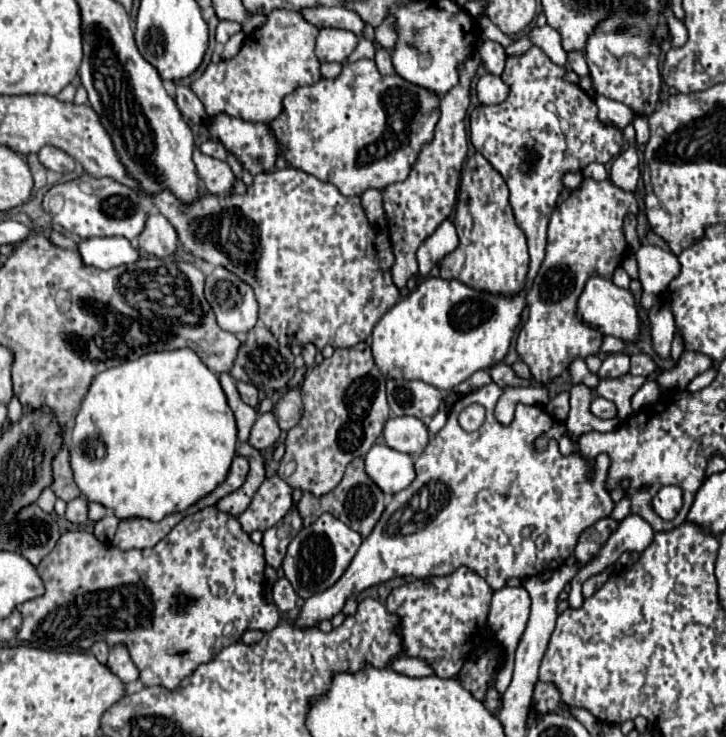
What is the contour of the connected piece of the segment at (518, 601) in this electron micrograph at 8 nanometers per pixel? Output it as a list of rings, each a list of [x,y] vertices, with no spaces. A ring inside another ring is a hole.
[[[505,586],[497,590],[491,600],[487,624],[495,640],[507,650],[506,663],[495,678],[495,688],[501,696],[512,680],[515,648],[521,640],[521,634],[525,632],[525,624],[529,618],[529,606],[531,606],[531,600],[523,586],[519,588]]]

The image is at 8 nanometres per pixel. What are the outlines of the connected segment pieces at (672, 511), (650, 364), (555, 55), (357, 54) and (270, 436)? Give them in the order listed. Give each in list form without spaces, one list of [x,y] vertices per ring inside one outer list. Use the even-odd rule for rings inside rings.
[[[663,486],[655,496],[653,496],[653,510],[663,518],[671,520],[679,512],[683,504],[683,490],[679,486]]]
[[[635,354],[635,356],[631,356],[631,374],[633,376],[649,376],[649,374],[653,374],[655,372],[655,362],[653,362],[653,358],[651,356],[647,356],[647,354]]]
[[[545,24],[545,26],[533,26],[527,32],[527,38],[531,40],[531,44],[537,44],[555,64],[561,64],[561,66],[567,64],[567,52],[561,46],[561,36],[549,24]]]
[[[361,38],[359,44],[357,44],[357,48],[353,50],[353,54],[347,58],[347,62],[355,62],[359,58],[373,58],[373,56],[375,56],[375,44],[369,42],[369,40],[365,40],[365,38]]]
[[[267,412],[267,414],[257,416],[257,420],[251,428],[251,434],[249,434],[249,444],[257,450],[265,450],[277,442],[279,434],[281,434],[281,430],[279,430],[279,424],[277,424],[273,412]]]

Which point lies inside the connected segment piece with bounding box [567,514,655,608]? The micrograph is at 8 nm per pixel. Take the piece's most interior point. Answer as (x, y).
(634, 533)

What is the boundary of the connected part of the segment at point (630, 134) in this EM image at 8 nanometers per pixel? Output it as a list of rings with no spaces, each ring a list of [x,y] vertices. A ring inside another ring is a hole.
[[[632,123],[622,131],[622,136],[627,140],[630,148],[627,148],[625,152],[621,152],[621,154],[613,160],[611,172],[609,172],[609,180],[611,180],[615,186],[619,186],[621,190],[635,192],[637,180],[639,180],[641,173],[636,150],[635,130]]]

